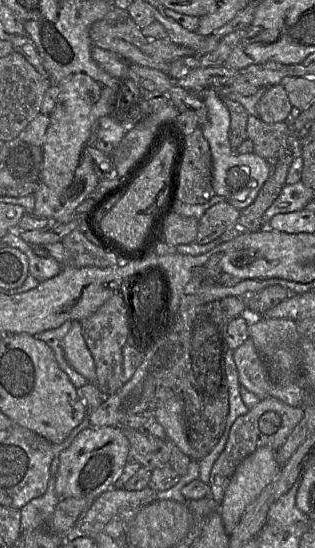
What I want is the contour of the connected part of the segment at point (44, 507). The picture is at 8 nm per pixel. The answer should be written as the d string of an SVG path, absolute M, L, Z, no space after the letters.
M86 416L82 423L77 426L64 442L53 444L53 461L50 467L50 478L46 492L35 499L29 501L20 509L21 514L21 532L35 532L42 526L46 526L47 521L53 514L56 505L61 501L55 493L55 483L59 468L60 454L65 451L74 439L85 429L90 427L89 416Z

